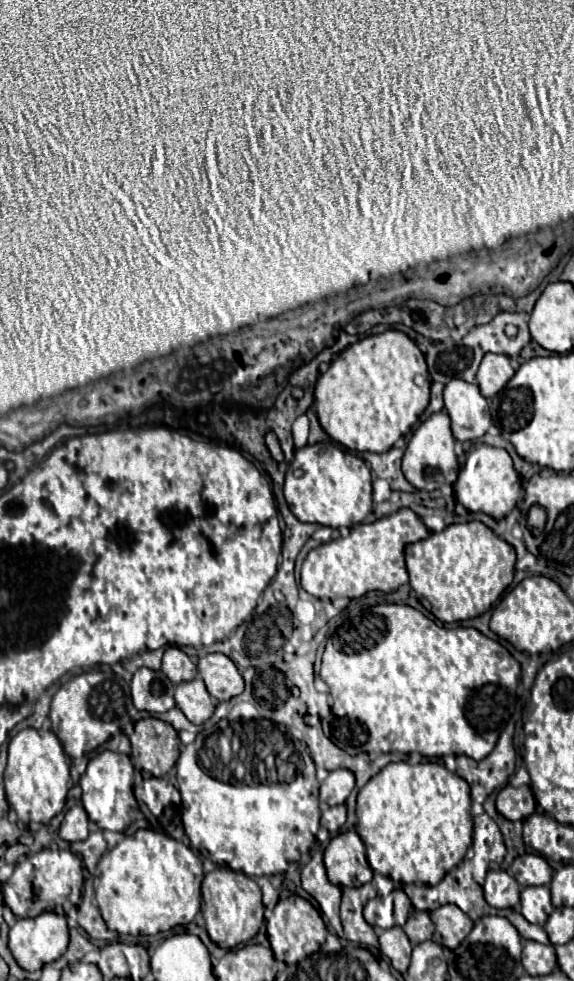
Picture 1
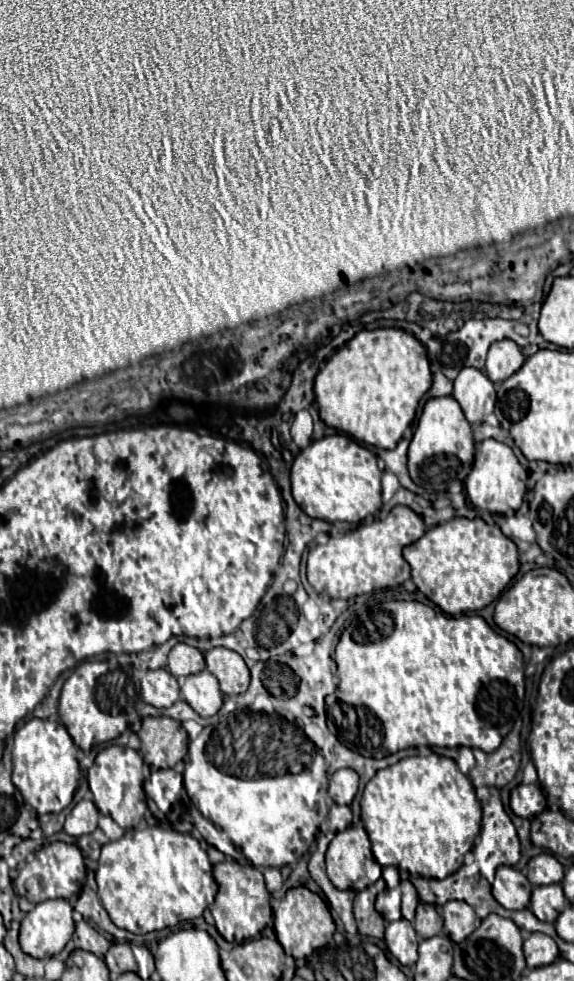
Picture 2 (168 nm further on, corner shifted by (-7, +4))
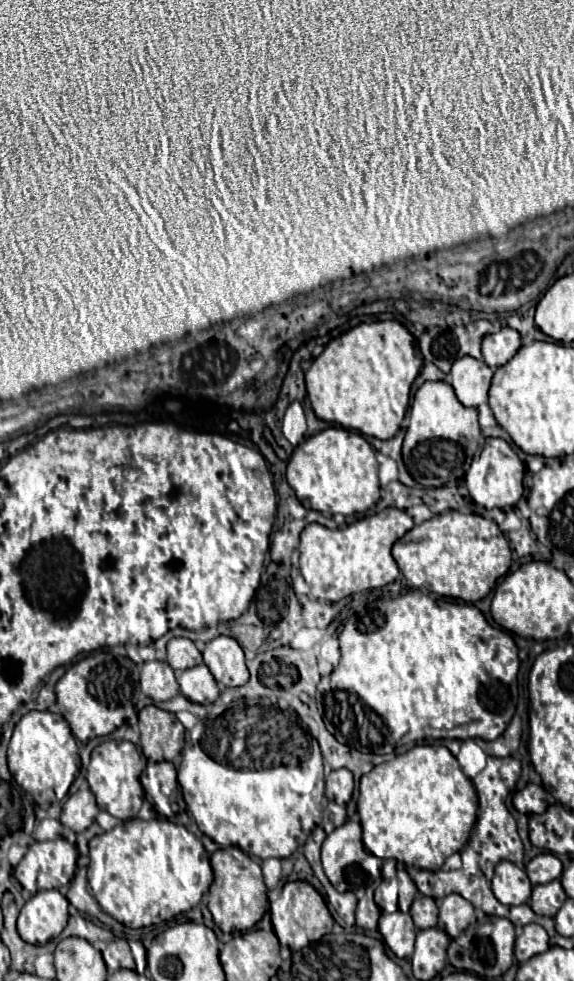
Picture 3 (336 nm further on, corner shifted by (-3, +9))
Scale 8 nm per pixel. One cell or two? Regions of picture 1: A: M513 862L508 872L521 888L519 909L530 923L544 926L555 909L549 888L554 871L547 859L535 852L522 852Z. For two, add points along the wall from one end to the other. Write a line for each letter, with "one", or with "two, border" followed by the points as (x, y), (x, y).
A: two, border (548, 886), (542, 884), (521, 888)

